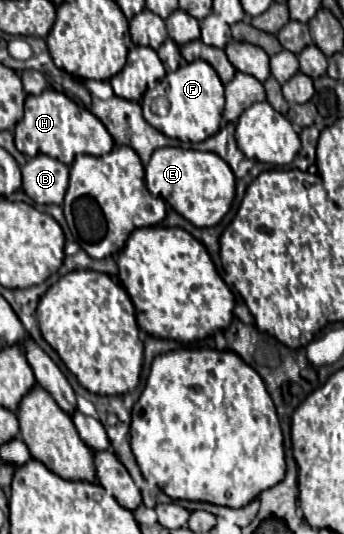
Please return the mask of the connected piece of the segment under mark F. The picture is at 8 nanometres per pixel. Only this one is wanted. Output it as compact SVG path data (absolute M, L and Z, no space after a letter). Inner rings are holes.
M194 60L192 64L184 64L176 72L166 74L162 82L150 88L142 98L142 110L144 110L146 122L158 128L168 138L178 138L182 142L202 142L214 136L220 128L222 110L224 110L224 86L218 74L214 72L214 68L210 68L210 64L206 64L204 60ZM158 96L168 98L170 102L166 116L158 116L150 110L152 100Z

